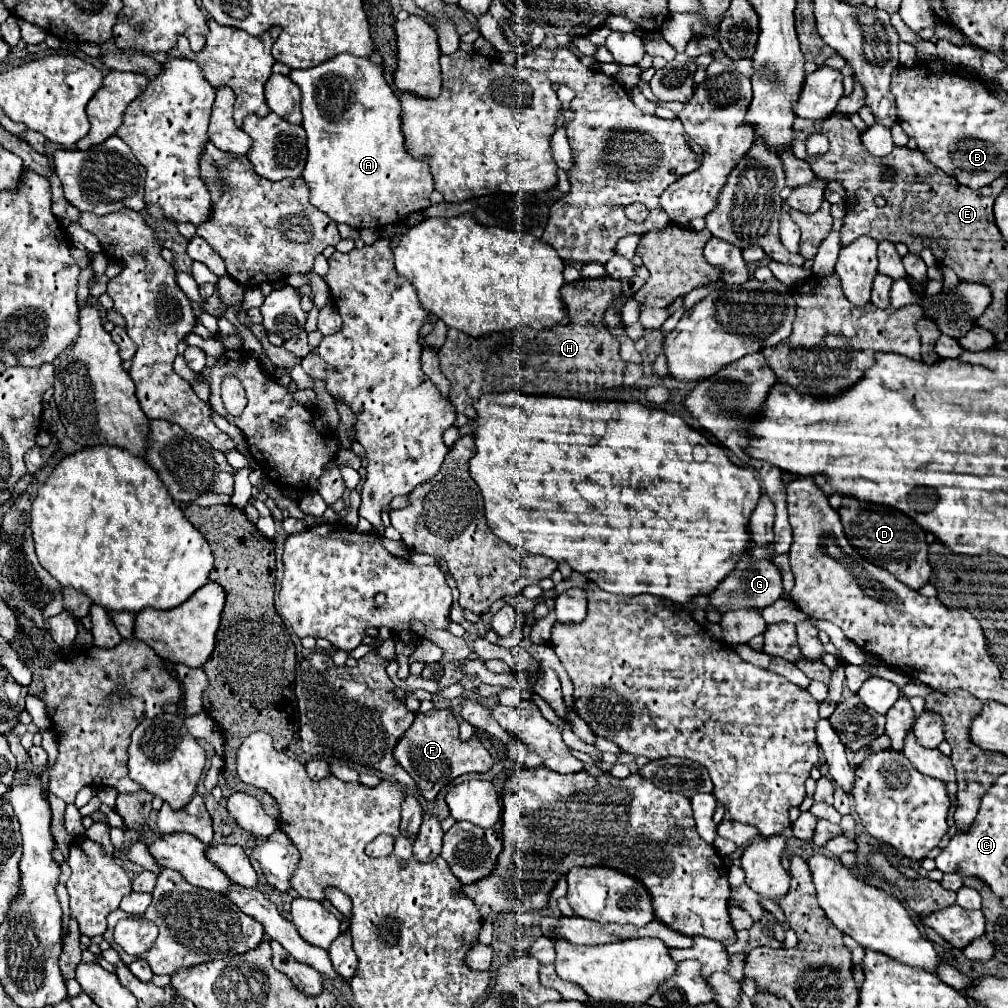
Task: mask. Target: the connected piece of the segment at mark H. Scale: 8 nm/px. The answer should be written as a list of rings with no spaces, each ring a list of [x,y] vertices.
[[[598,277],[598,279],[578,279],[574,283],[566,283],[562,287],[562,297],[568,309],[570,323],[558,325],[548,331],[534,331],[530,327],[522,327],[518,331],[502,331],[492,333],[482,339],[472,339],[456,329],[448,329],[446,343],[438,351],[440,371],[450,383],[450,401],[456,405],[458,413],[464,413],[470,421],[476,419],[474,403],[478,397],[486,393],[508,393],[516,391],[522,395],[556,395],[562,391],[586,395],[592,387],[620,387],[622,377],[626,371],[626,363],[620,359],[620,343],[618,339],[606,329],[604,313],[606,309],[614,307],[618,313],[622,311],[622,303],[616,299],[622,295],[622,287],[618,279],[612,277]]]

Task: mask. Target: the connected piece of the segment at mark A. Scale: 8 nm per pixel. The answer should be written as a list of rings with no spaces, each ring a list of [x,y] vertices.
[[[342,53],[310,69],[292,69],[288,77],[302,91],[302,127],[308,135],[308,161],[302,179],[310,189],[310,203],[316,209],[338,225],[346,223],[354,229],[382,229],[430,205],[430,193],[434,191],[432,173],[426,161],[408,157],[404,149],[400,133],[400,99],[388,87],[382,67],[374,65],[370,59]]]

